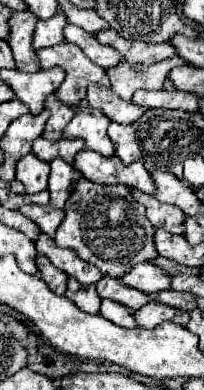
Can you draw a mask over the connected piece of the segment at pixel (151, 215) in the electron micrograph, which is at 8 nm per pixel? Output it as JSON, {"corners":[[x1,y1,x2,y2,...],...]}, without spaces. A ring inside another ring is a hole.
{"corners":[[132,187,132,193,138,203,144,203,144,207,148,211,148,219,154,227,164,229,168,233,182,233,182,221,184,221,182,209,178,209,176,205,160,203,156,197,146,195,134,187]]}

